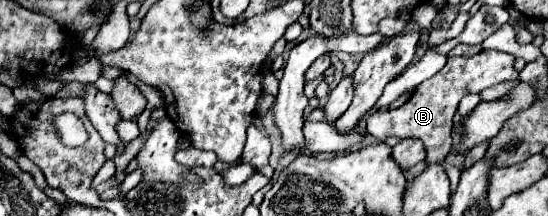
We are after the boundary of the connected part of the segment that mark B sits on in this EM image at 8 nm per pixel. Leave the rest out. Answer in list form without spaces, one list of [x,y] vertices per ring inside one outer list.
[[[481,50],[479,54],[471,58],[463,56],[449,56],[447,64],[441,72],[437,72],[433,78],[425,80],[415,88],[411,98],[395,108],[385,112],[375,112],[367,116],[367,134],[375,136],[377,140],[385,140],[389,136],[397,138],[419,138],[425,144],[427,150],[427,162],[441,162],[449,150],[451,150],[451,120],[457,112],[457,104],[465,94],[471,92],[483,92],[485,88],[491,88],[505,80],[517,80],[519,74],[513,68],[515,58],[505,52],[497,50]]]

